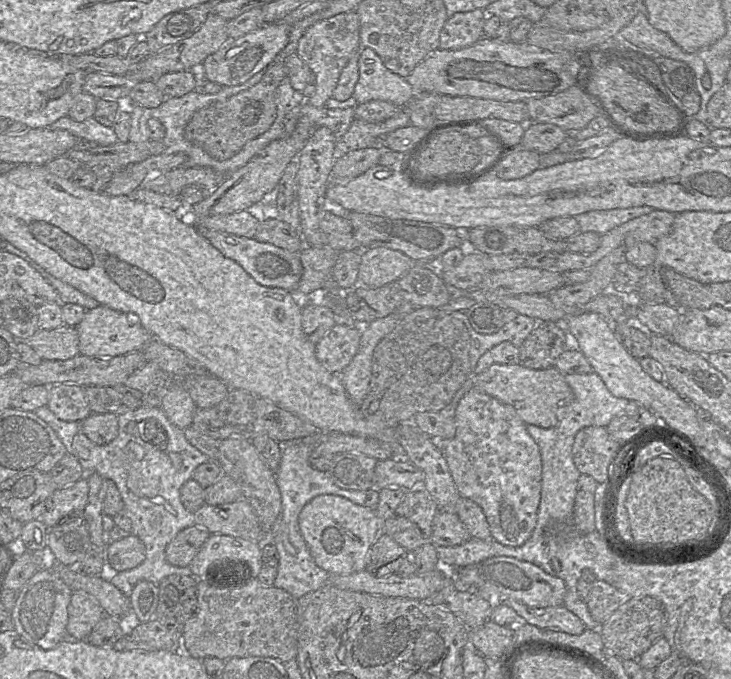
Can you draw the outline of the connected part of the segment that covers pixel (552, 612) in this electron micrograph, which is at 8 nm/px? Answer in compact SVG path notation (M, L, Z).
M504 600L500 605L512 608L519 615L520 622L541 629L553 629L571 635L579 635L586 630L584 623L564 605L532 608L514 600Z

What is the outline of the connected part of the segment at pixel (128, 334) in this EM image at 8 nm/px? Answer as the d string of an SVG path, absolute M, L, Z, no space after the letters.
M99 305L86 310L76 326L79 335L79 355L91 358L113 358L141 350L153 337L140 323L130 323L129 316Z

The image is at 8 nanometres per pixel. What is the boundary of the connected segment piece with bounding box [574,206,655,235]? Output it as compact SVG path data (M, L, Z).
M650 206L616 208L611 210L592 210L574 216L581 232L595 232L603 235L613 228L644 214L652 212Z

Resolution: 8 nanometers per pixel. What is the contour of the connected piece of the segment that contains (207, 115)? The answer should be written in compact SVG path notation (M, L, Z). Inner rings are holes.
M274 61L253 87L196 111L185 127L185 138L217 160L233 157L247 142L262 135L272 126L277 117L276 89L287 75L284 62Z

